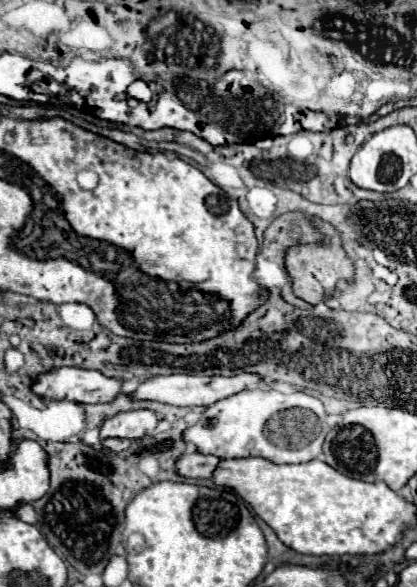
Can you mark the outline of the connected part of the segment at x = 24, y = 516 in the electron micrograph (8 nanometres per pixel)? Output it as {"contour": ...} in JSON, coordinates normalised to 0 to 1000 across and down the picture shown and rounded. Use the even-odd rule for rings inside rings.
{"contour":[[[48,857],[48,864],[38,864],[38,877],[62,891],[86,891],[86,874],[72,857]]]}

